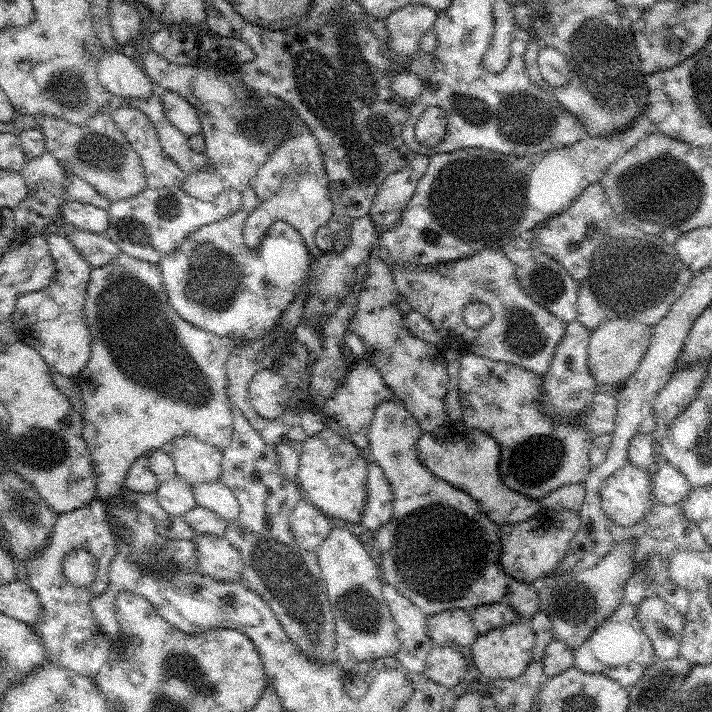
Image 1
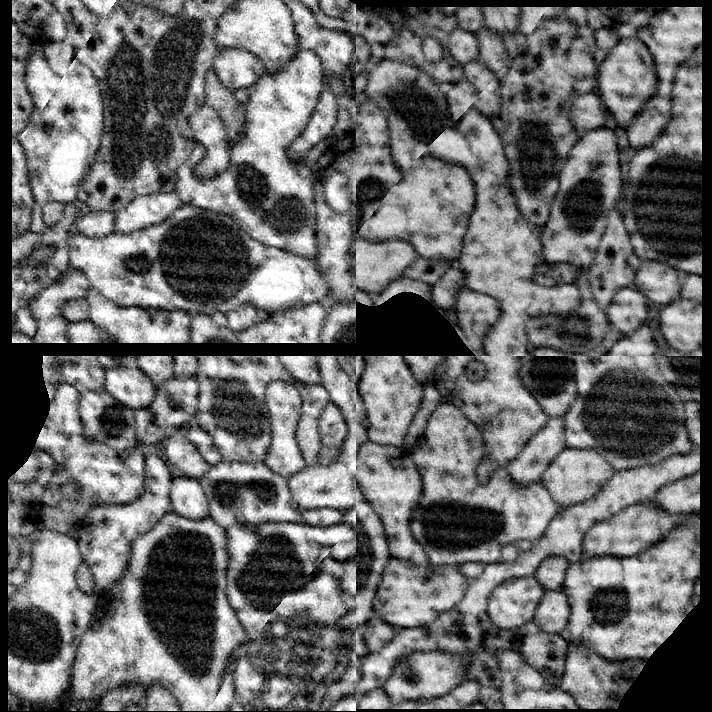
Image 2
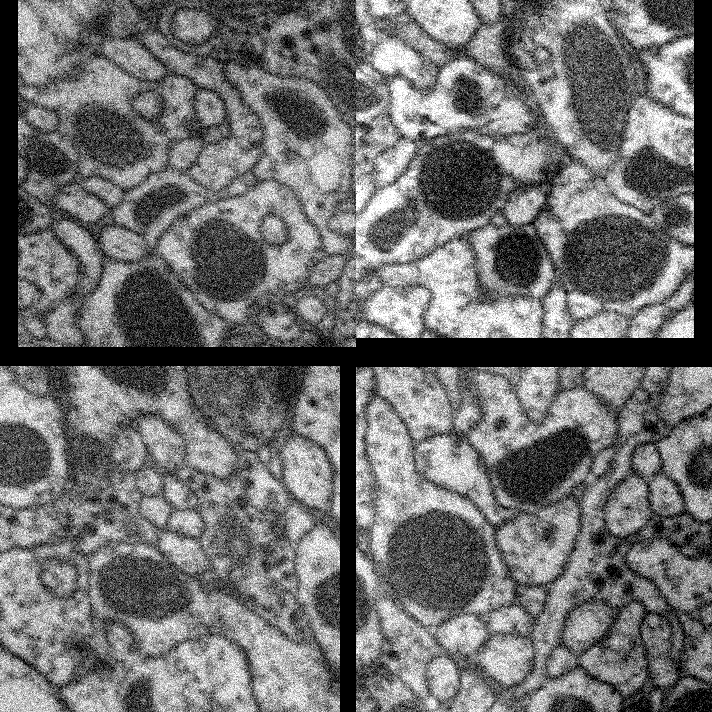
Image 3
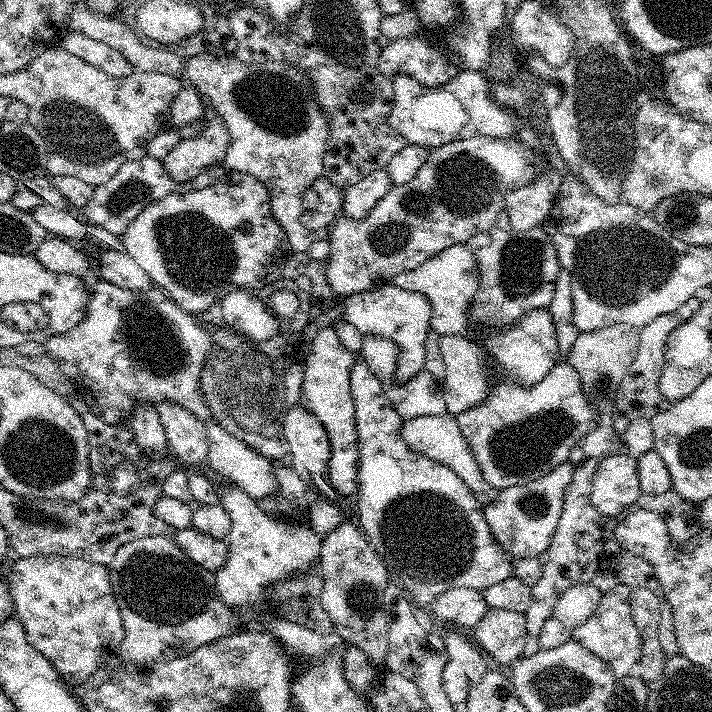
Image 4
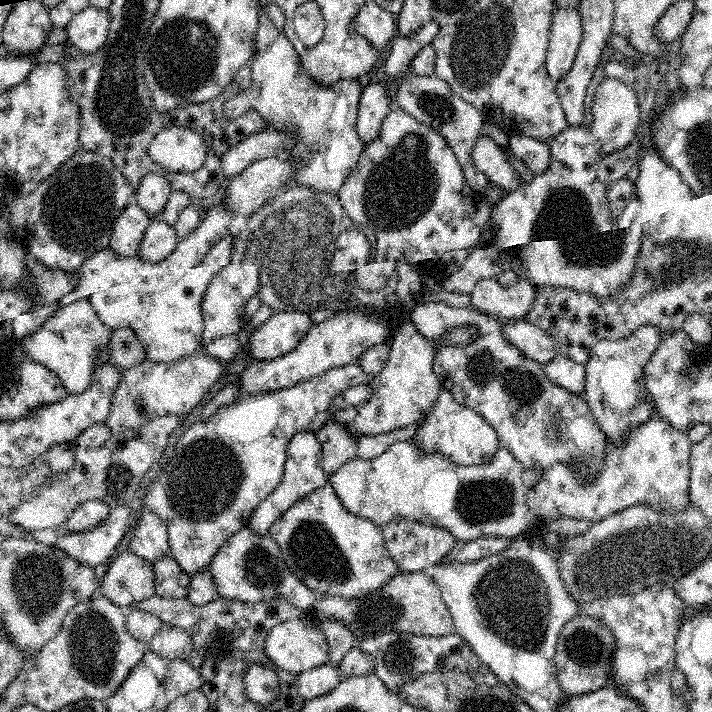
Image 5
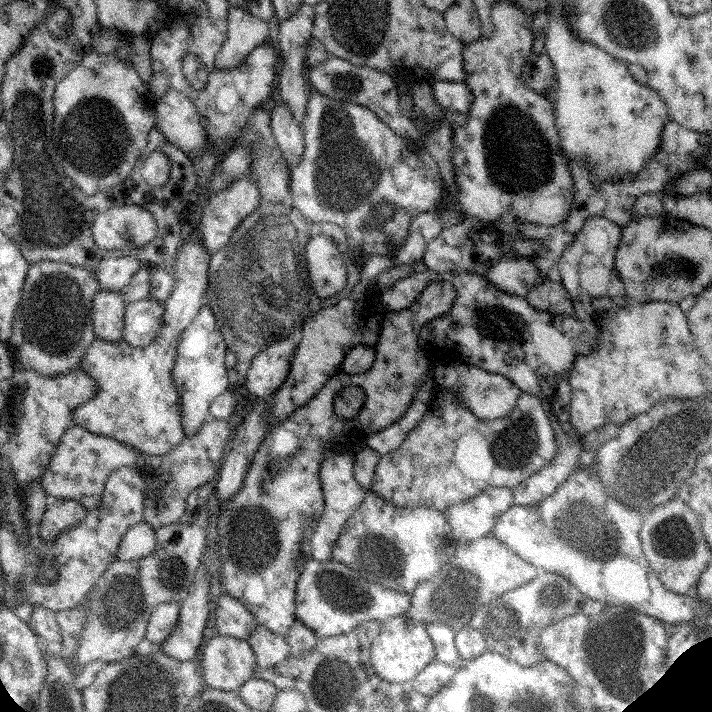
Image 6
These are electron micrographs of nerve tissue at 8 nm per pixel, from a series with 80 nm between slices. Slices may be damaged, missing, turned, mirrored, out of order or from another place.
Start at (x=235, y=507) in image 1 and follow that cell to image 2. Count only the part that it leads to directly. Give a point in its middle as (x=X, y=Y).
(x=493, y=56)

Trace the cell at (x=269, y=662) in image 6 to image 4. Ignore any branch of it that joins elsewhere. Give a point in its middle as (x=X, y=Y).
(x=514, y=596)

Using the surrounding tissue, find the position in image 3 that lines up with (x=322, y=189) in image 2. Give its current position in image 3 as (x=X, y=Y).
(x=524, y=59)

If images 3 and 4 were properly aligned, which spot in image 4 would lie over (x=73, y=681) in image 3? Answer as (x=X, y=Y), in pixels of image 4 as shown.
(x=100, y=683)

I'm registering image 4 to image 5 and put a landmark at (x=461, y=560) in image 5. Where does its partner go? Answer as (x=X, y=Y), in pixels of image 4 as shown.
(x=567, y=306)

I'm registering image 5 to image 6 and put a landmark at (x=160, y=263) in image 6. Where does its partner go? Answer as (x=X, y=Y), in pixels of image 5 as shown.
(x=198, y=195)

